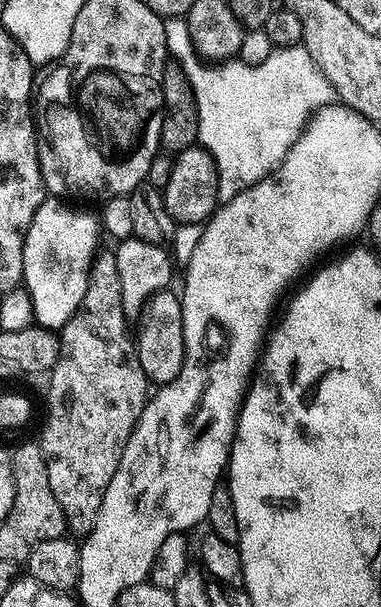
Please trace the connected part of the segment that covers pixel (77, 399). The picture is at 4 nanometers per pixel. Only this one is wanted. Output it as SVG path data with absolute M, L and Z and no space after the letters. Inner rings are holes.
M100 252L91 262L91 276L79 310L61 330L60 359L49 373L47 422L43 434L37 437L47 460L49 487L61 503L68 530L79 539L93 531L105 487L109 487L125 443L129 443L129 435L149 400L149 382L141 371L132 338L127 338L127 325L114 252Z

